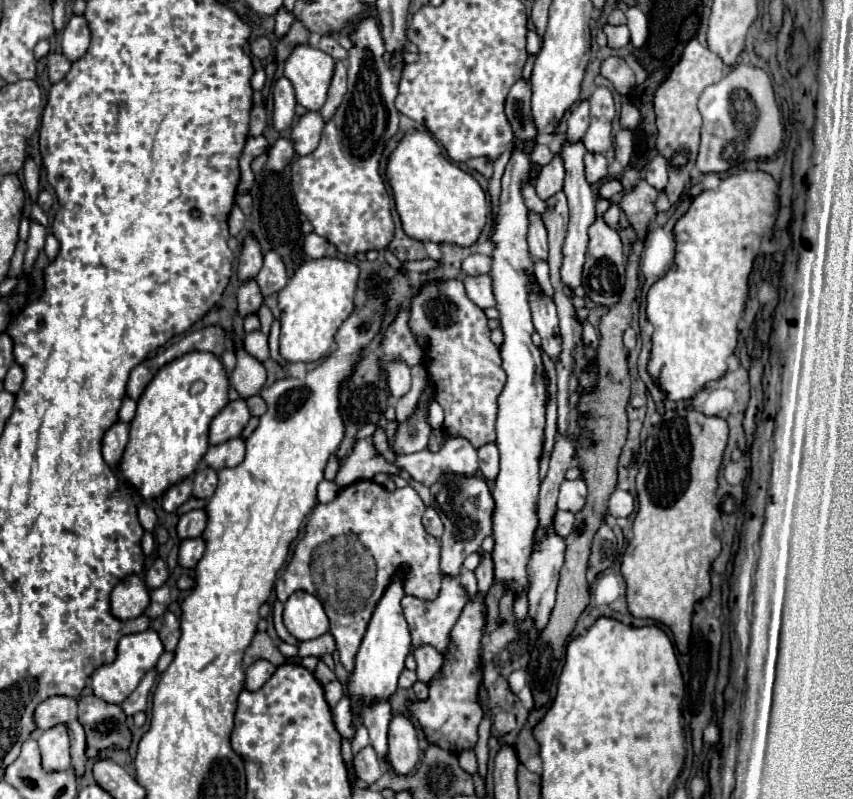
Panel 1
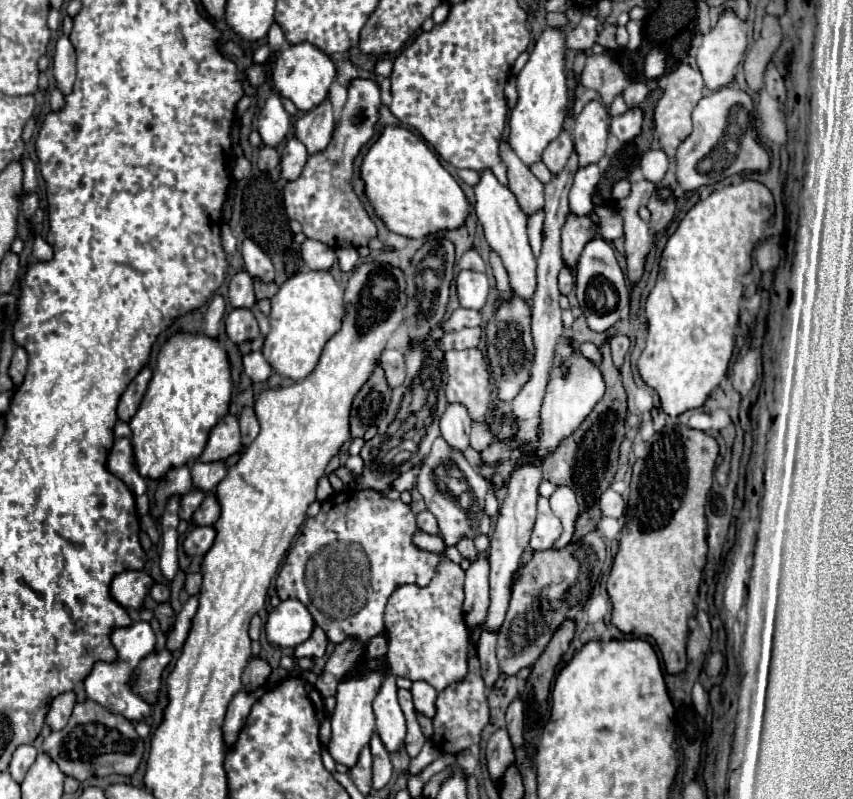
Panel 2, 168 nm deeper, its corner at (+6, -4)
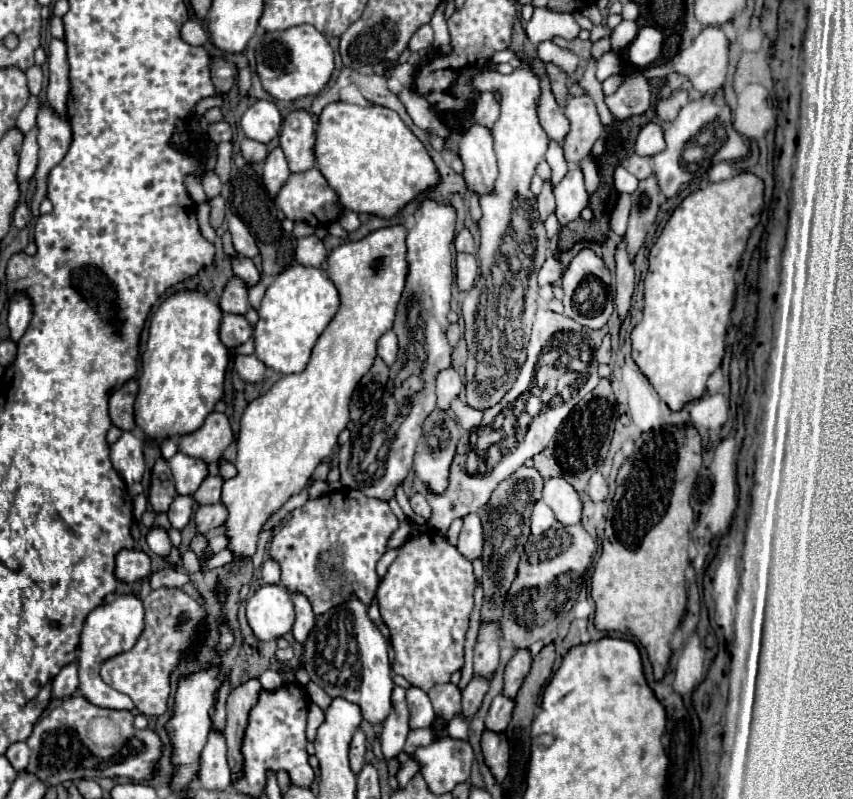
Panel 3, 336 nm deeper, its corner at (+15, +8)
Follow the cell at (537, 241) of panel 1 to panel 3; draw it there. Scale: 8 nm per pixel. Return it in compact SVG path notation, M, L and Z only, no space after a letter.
M483 92L481 98L477 100L477 106L473 108L475 112L475 122L493 128L495 120L499 118L499 102L495 100L493 92Z

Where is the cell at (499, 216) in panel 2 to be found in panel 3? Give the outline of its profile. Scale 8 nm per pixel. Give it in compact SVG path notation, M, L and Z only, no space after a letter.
M473 124L463 132L459 140L459 154L465 164L465 182L477 194L493 190L497 178L497 160L493 152L491 130L481 124Z

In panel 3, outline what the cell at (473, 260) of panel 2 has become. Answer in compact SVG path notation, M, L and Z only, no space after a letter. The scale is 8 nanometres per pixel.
M463 228L457 236L455 236L455 248L457 252L467 252L467 254L477 254L477 248L475 248L475 242L473 242L473 236L467 228Z

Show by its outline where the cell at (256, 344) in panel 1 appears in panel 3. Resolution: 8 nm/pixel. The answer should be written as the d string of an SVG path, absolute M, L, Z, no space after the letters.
M237 356L235 370L243 382L261 382L265 378L265 364L257 356Z

